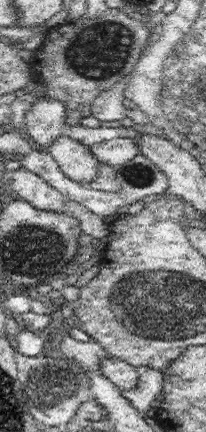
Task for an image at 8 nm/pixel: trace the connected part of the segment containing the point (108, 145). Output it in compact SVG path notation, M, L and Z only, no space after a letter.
M113 138L92 145L91 152L99 160L107 165L117 167L139 154L139 144L133 138Z

